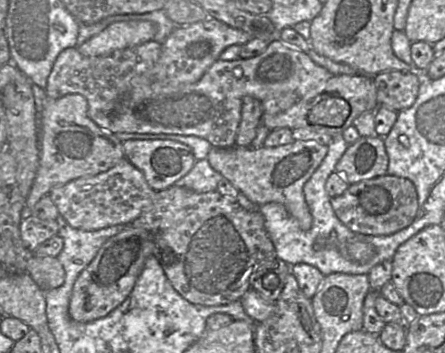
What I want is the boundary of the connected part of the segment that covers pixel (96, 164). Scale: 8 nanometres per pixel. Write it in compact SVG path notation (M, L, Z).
M67 94L58 99L46 97L39 129L39 167L25 203L25 214L56 186L109 170L125 157L123 142L114 133L96 125L88 115L87 99Z

